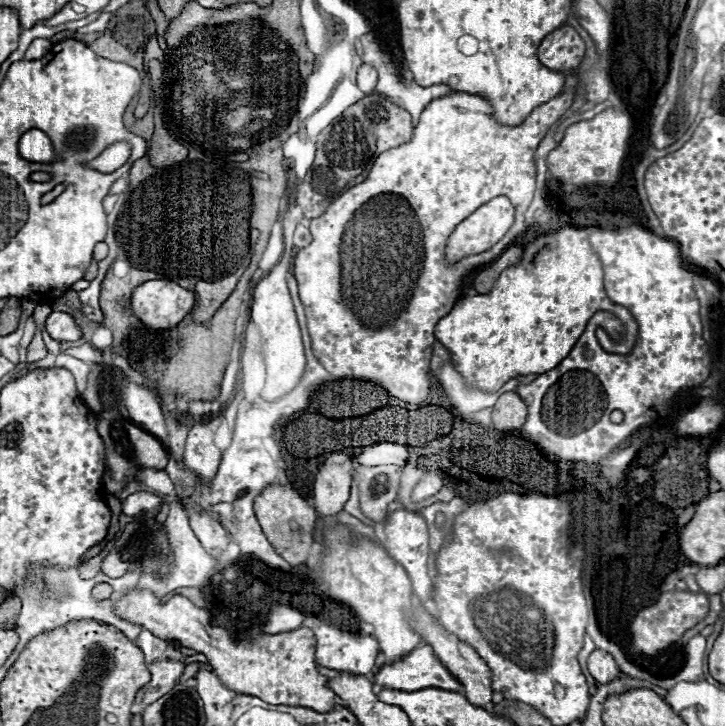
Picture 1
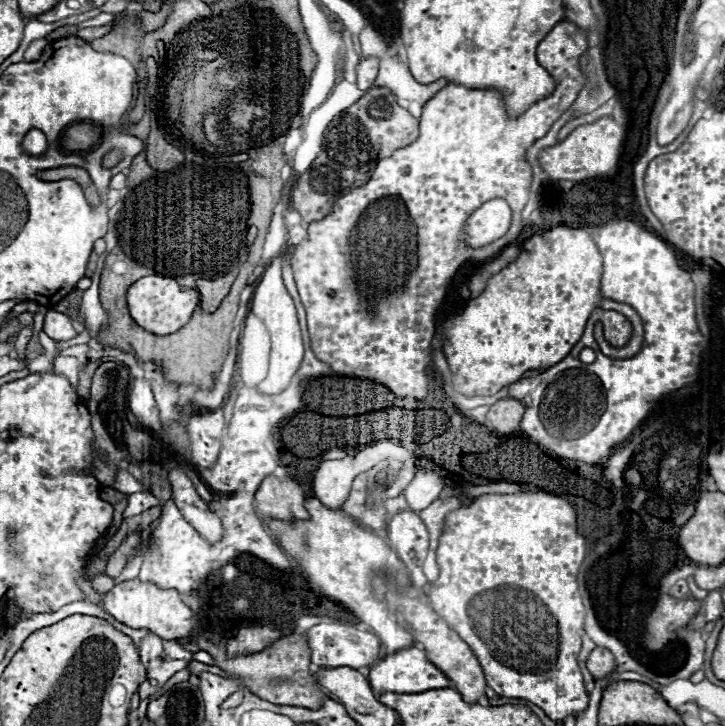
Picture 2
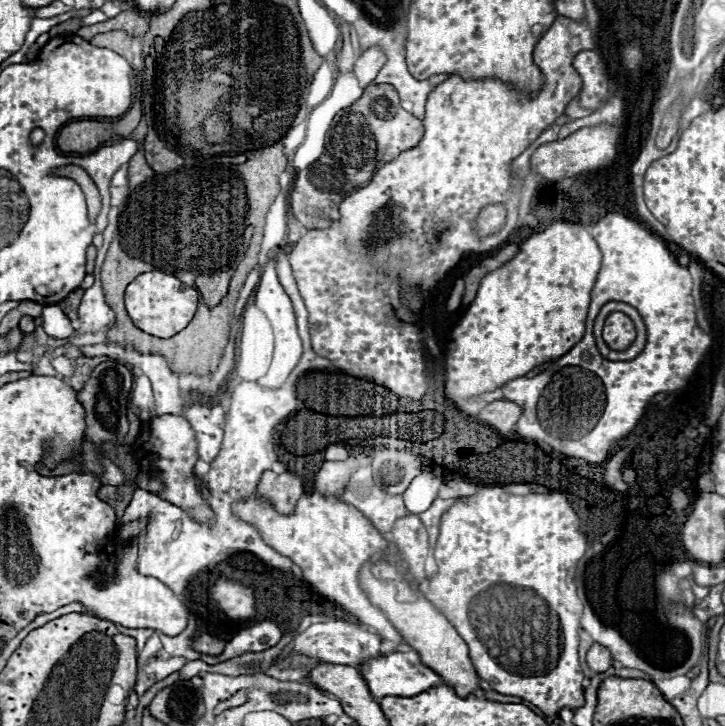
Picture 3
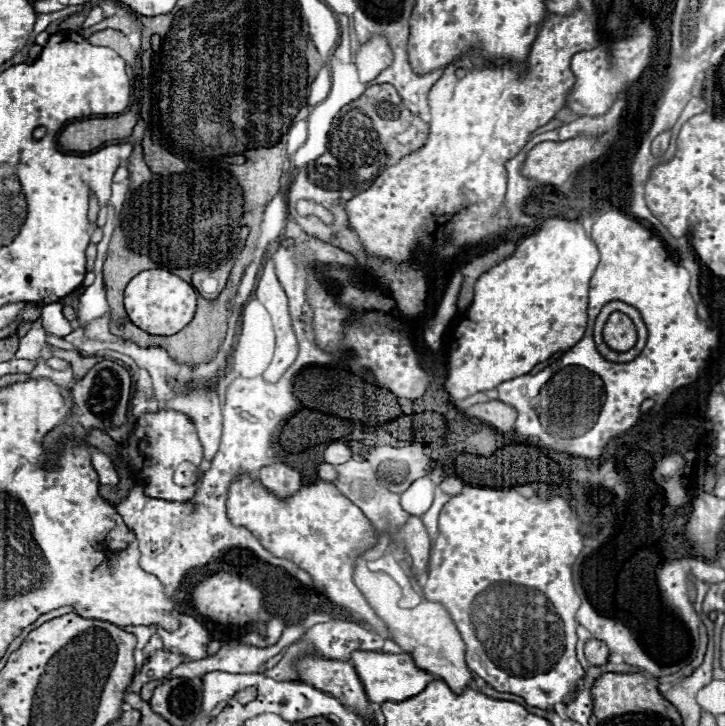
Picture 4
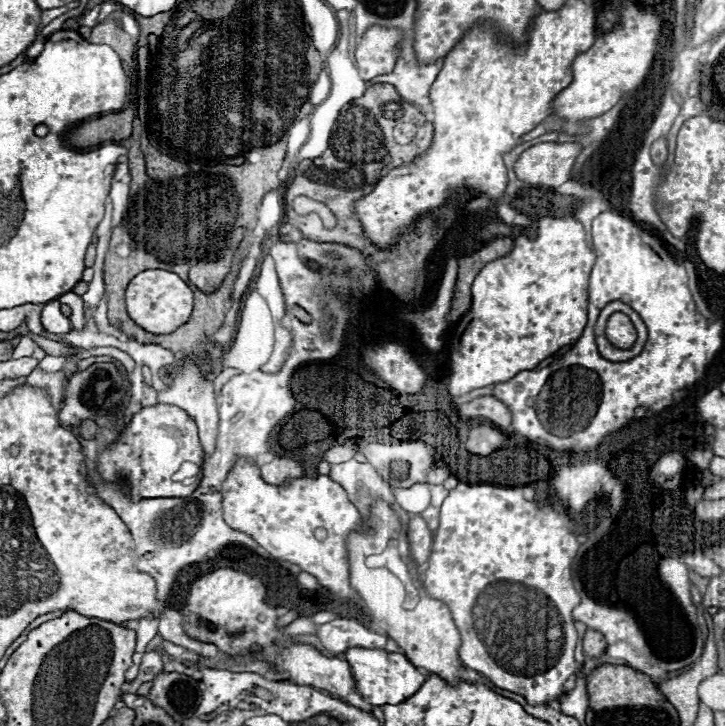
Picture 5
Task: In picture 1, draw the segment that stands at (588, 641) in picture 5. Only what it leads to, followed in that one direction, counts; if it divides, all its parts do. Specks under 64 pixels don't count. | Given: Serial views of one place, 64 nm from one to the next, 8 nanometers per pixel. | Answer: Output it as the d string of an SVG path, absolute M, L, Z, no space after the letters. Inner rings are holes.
M594 650L590 654L588 670L596 678L596 682L600 682L600 684L608 684L608 682L612 682L612 680L622 676L622 672L616 666L614 658L608 652L604 652L604 650Z

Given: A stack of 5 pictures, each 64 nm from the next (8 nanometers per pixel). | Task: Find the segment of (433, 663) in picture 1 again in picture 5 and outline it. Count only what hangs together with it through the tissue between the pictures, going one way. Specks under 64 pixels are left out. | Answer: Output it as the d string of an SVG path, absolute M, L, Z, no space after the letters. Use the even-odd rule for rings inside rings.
M352 648L344 654L344 660L350 664L352 674L356 678L356 688L360 696L372 706L384 706L392 702L404 702L412 694L420 690L424 680L428 678L426 672L418 670L404 654L394 654L376 648Z

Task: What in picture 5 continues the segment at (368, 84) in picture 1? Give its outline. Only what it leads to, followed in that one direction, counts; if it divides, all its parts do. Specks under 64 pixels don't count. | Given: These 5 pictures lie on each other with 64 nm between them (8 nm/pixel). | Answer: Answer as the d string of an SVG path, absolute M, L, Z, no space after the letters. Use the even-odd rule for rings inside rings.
M380 26L366 30L356 48L356 60L362 80L372 80L380 74L392 72L392 66L398 58L398 40L400 30L388 30Z

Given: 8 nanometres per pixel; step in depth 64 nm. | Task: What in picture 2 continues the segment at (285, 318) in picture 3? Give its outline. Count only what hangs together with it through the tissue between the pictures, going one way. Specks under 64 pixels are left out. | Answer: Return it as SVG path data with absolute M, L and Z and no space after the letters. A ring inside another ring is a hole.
M284 256L274 260L266 268L260 284L254 290L252 312L266 324L266 328L270 332L270 370L268 372L270 374L296 374L302 364L302 358L304 358L304 346L302 346L302 336L300 336L294 302L282 282L282 262L284 262Z

